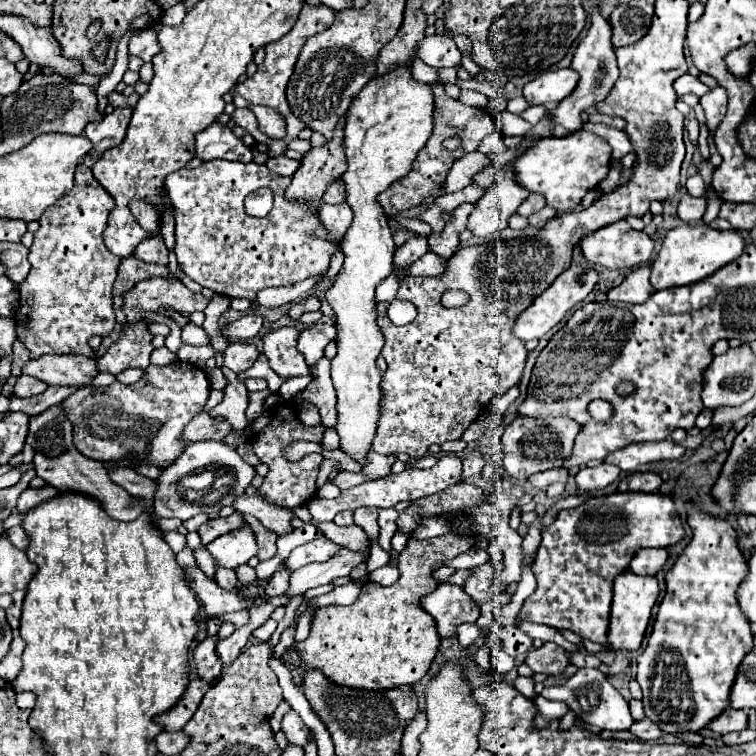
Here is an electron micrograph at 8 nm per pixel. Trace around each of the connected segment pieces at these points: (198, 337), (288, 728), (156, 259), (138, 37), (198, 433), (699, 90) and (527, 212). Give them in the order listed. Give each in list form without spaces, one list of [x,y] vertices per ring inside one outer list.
[[[188,323],[182,329],[182,341],[188,345],[210,345],[210,339],[206,335],[206,331],[202,327],[196,327],[192,323]]]
[[[294,709],[284,713],[282,731],[284,731],[286,739],[294,745],[304,745],[308,741],[308,735],[310,735],[310,729],[304,725],[304,721],[300,719],[300,715]]]
[[[154,235],[150,239],[144,239],[136,251],[134,251],[136,259],[142,259],[146,263],[160,263],[166,265],[168,263],[168,249],[164,247],[164,241],[160,235]]]
[[[144,29],[144,31],[138,31],[132,35],[132,41],[130,41],[130,55],[136,55],[140,57],[142,61],[152,61],[154,55],[160,53],[160,43],[156,39],[156,31],[154,29]]]
[[[198,413],[198,417],[194,417],[186,429],[182,431],[182,439],[190,441],[190,443],[198,443],[198,441],[206,441],[206,439],[214,439],[220,441],[224,439],[228,433],[232,431],[228,421],[220,421],[216,423],[214,417],[210,417],[208,413]]]
[[[690,73],[678,77],[678,79],[674,81],[674,89],[676,89],[678,97],[682,97],[682,95],[686,95],[686,93],[694,93],[696,97],[702,97],[702,95],[706,95],[706,93],[710,91],[698,77],[694,77],[694,75],[690,75]]]
[[[528,195],[528,199],[518,207],[518,213],[520,213],[522,217],[530,217],[532,213],[540,211],[544,205],[546,205],[544,195]]]

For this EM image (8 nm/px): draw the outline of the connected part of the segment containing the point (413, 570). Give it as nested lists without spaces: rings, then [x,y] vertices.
[[[444,533],[440,537],[432,539],[410,539],[406,549],[398,557],[398,569],[400,569],[400,579],[390,585],[382,587],[378,583],[366,583],[362,585],[362,591],[358,599],[348,605],[348,607],[320,607],[318,613],[312,619],[310,635],[302,641],[296,643],[296,651],[302,659],[302,667],[306,669],[318,669],[326,675],[330,683],[350,687],[350,689],[394,689],[394,687],[412,687],[416,681],[420,681],[426,671],[430,669],[430,663],[438,651],[440,637],[434,627],[434,619],[428,617],[426,611],[418,605],[418,601],[430,593],[432,589],[438,587],[438,583],[432,579],[432,571],[436,571],[444,561],[454,559],[456,555],[466,553],[472,547],[470,537],[460,537],[456,533]]]

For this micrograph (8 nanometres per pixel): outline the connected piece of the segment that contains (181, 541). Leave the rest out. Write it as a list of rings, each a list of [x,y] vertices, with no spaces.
[[[164,531],[162,537],[164,537],[164,541],[170,545],[170,549],[172,549],[174,553],[178,553],[178,551],[182,551],[182,549],[186,547],[186,539],[184,539],[184,535],[178,533],[178,531]]]

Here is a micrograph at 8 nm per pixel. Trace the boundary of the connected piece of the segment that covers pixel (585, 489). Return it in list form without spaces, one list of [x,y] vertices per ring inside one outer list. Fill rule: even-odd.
[[[600,463],[596,467],[584,467],[576,475],[576,485],[582,493],[594,493],[598,489],[608,487],[612,481],[616,481],[620,475],[620,469],[616,465]]]

